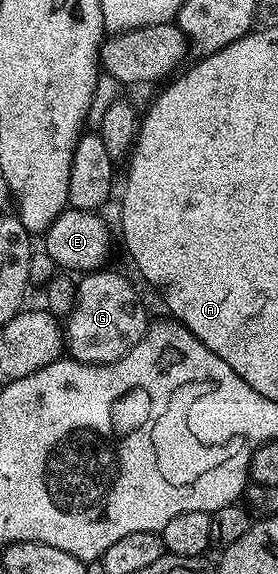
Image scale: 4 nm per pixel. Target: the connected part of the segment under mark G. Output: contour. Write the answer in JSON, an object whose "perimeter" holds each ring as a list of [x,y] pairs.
{"perimeter":[[[110,271],[88,272],[77,281],[76,302],[64,324],[69,355],[85,364],[111,364],[124,358],[144,338],[148,327],[146,308],[137,290],[120,273]]]}

